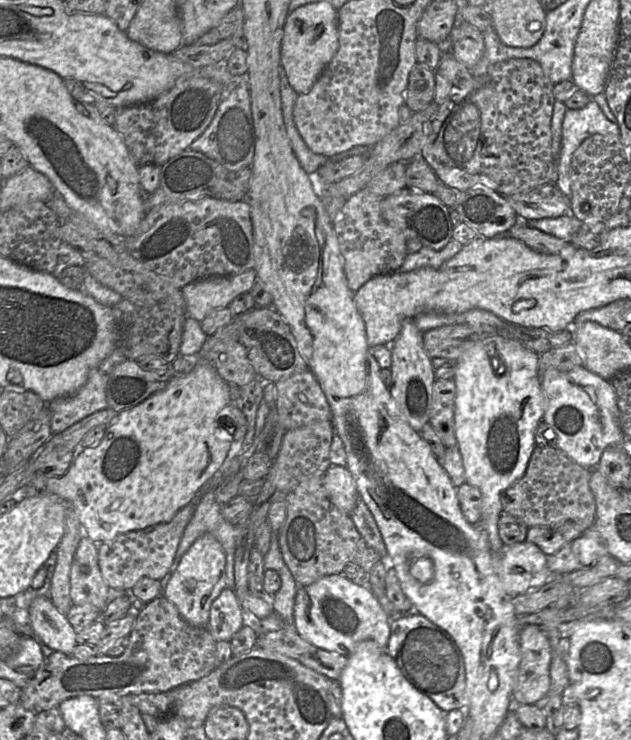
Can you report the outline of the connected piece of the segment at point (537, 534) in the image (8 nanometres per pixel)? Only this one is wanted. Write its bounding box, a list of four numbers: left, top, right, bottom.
[526,521,583,556]

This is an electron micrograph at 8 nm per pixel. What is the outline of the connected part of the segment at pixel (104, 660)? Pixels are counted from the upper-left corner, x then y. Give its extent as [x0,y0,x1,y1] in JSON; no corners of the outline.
[19,595,217,713]

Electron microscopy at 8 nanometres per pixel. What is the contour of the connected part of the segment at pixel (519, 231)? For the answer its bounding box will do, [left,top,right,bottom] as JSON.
[508,223,574,255]

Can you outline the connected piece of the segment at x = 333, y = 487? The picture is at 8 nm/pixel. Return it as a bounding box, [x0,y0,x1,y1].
[324,465,360,515]

